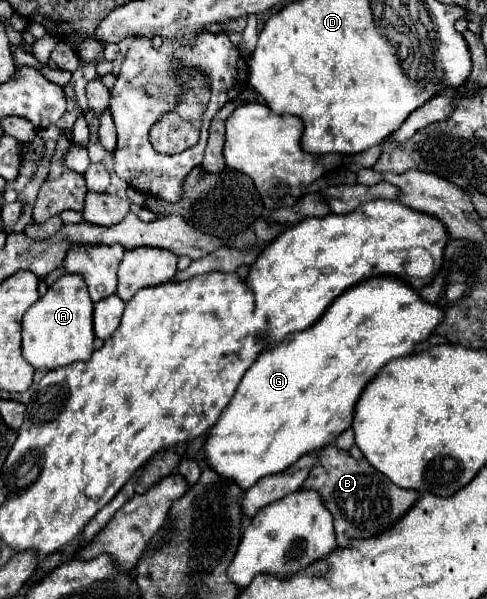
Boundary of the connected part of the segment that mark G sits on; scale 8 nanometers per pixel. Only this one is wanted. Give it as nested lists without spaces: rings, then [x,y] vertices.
[[[379,277],[379,281],[367,281],[367,285],[347,289],[347,293],[339,295],[331,309],[311,325],[311,329],[293,333],[287,341],[271,345],[247,369],[229,405],[219,415],[215,427],[207,433],[203,461],[217,471],[219,477],[233,481],[247,491],[261,477],[281,473],[303,455],[323,449],[323,445],[333,443],[351,427],[353,409],[361,389],[365,389],[377,371],[391,359],[409,355],[413,347],[425,341],[441,321],[443,311],[435,305],[425,305],[413,289],[407,289],[405,281],[387,281],[387,277]]]

